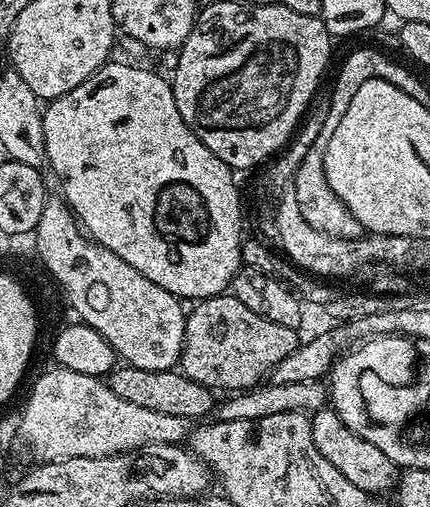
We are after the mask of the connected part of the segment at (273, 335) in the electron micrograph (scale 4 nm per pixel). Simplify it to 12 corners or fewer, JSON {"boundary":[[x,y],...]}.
{"boundary":[[232,294],[189,309],[180,371],[211,390],[265,381],[295,329]]}

